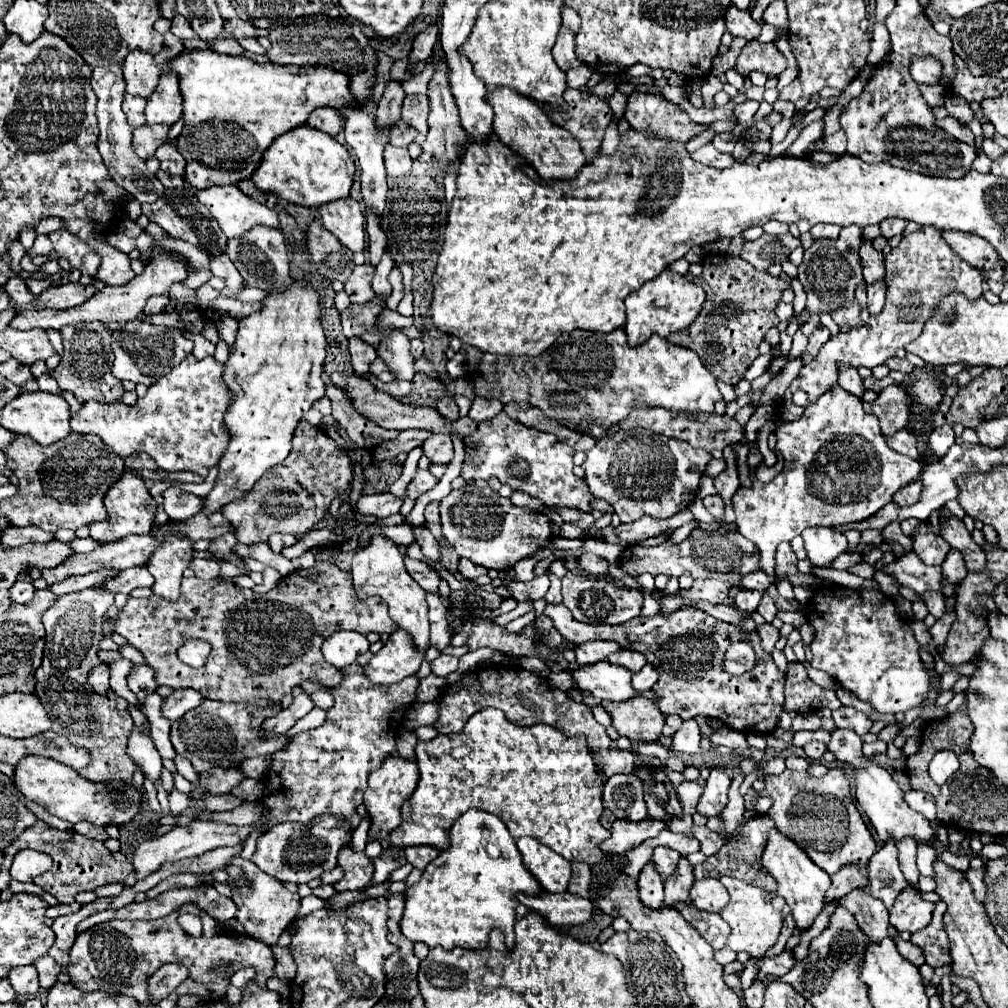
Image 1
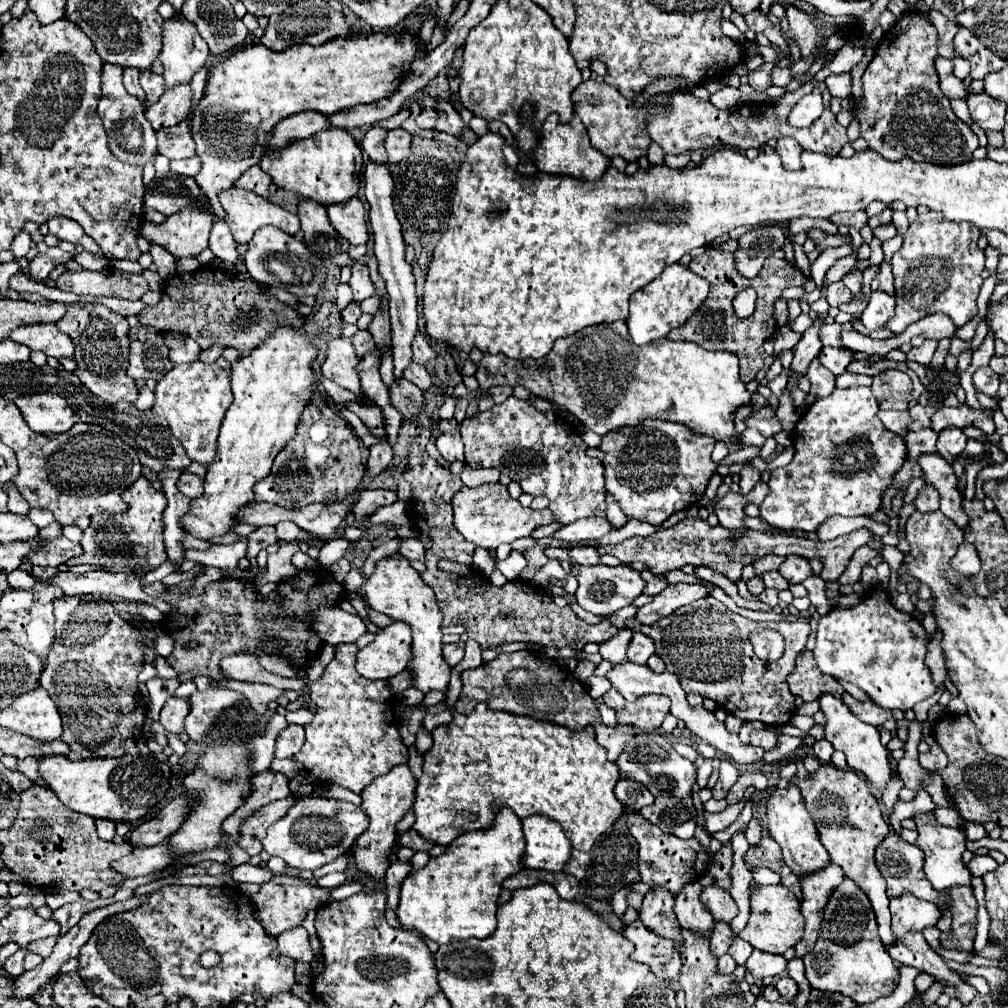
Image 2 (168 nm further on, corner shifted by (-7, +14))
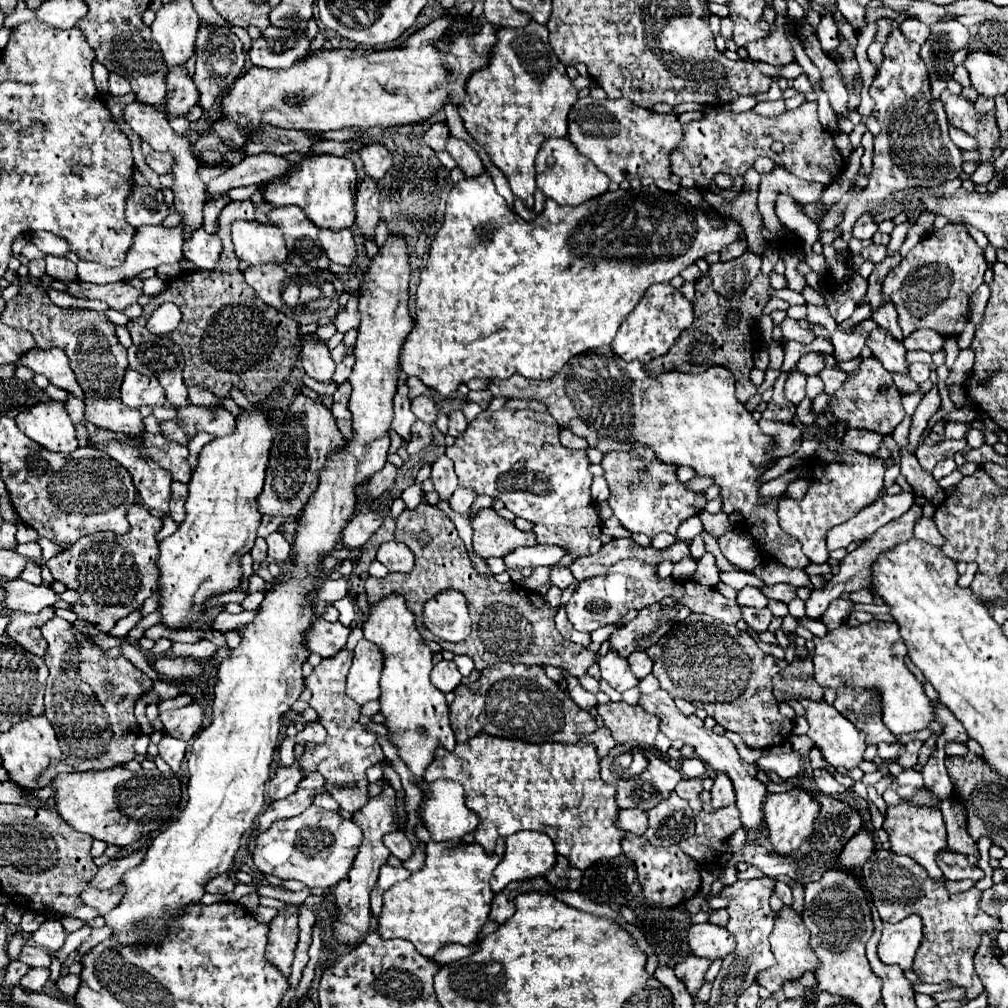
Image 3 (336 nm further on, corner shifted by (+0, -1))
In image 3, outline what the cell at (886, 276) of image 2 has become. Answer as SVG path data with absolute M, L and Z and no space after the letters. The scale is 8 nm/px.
M884 304L880 306L876 312L874 312L874 322L878 322L886 332L890 332L890 336L894 336L894 340L902 342L904 336L902 336L902 330L898 326L898 316L896 316L896 310L894 310L894 304Z

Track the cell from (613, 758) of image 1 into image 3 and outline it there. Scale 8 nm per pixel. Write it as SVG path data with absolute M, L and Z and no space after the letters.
M602 726L602 728L598 728L594 734L590 734L590 736L588 736L588 742L592 742L592 744L596 746L596 750L598 750L598 756L600 756L600 758L604 758L604 756L608 754L608 750L616 746L614 738L610 736L610 730L608 730L608 728L604 728L604 726Z

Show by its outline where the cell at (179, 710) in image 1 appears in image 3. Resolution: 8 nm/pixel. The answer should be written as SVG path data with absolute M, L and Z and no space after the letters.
M164 734L160 744L158 744L158 752L160 752L162 760L176 772L180 768L180 764L182 764L184 754L186 754L186 742Z

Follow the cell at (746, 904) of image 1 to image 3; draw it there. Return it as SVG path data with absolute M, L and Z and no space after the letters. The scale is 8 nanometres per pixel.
M784 908L782 914L776 918L776 926L770 934L770 946L772 946L772 954L778 960L778 964L760 972L758 984L764 986L772 994L780 992L786 982L794 982L800 976L804 976L806 972L816 972L816 968L820 964L818 956L814 954L814 950L810 946L810 930L806 928L804 920L792 908Z

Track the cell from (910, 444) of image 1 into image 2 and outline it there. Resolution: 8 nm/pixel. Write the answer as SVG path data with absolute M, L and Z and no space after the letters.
M879 411L879 419L883 421L885 429L889 429L901 437L907 435L909 425L913 423L909 411Z

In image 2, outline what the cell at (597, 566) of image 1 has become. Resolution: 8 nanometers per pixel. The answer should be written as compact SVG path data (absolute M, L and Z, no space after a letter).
M587 545L573 547L569 549L569 553L577 563L583 563L583 565L597 565L601 559L601 553L597 551L597 547L587 547Z

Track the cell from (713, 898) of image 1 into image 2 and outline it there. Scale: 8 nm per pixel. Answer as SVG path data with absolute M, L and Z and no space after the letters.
M715 883L703 887L701 899L703 899L705 907L713 913L713 917L715 917L717 921L731 923L733 917L737 915L737 903L735 903L735 899L731 897L731 893L725 891L725 889L721 889L721 887L717 887Z

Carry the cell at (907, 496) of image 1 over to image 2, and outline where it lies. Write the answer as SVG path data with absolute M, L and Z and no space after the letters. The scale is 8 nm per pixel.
M925 483L925 487L919 491L917 499L913 501L913 505L919 509L919 511L937 511L939 509L939 497L937 497L937 491Z

